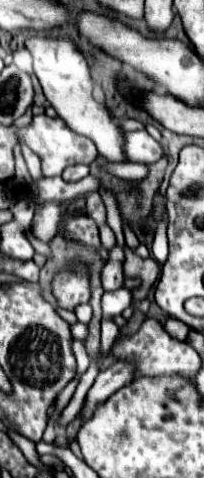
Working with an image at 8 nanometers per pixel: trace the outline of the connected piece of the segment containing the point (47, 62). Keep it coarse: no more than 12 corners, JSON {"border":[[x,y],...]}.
{"border":[[26,37],[46,99],[98,153],[124,161],[122,131],[92,97],[70,37]]}

